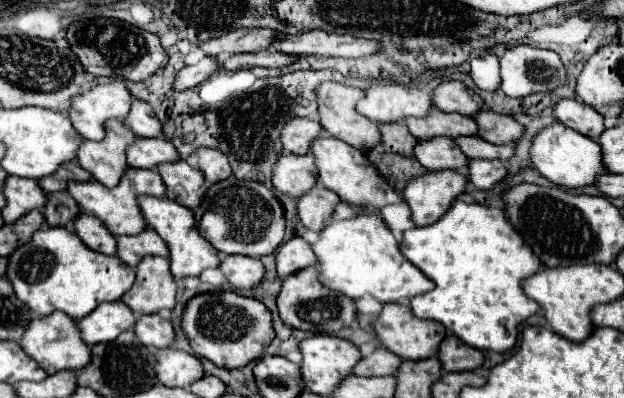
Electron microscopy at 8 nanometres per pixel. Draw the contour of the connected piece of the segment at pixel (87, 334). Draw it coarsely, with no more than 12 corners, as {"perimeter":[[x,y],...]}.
{"perimeter":[[117,300],[75,320],[81,340],[113,342],[135,314]]}

